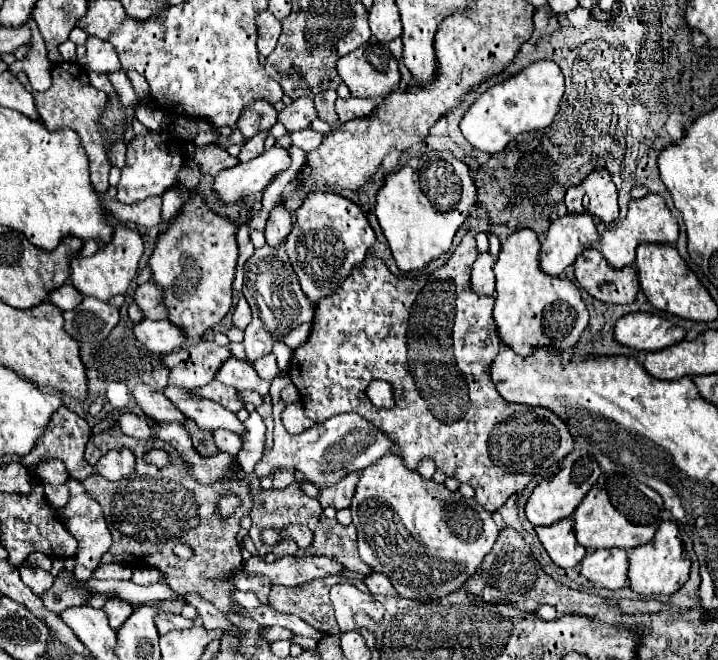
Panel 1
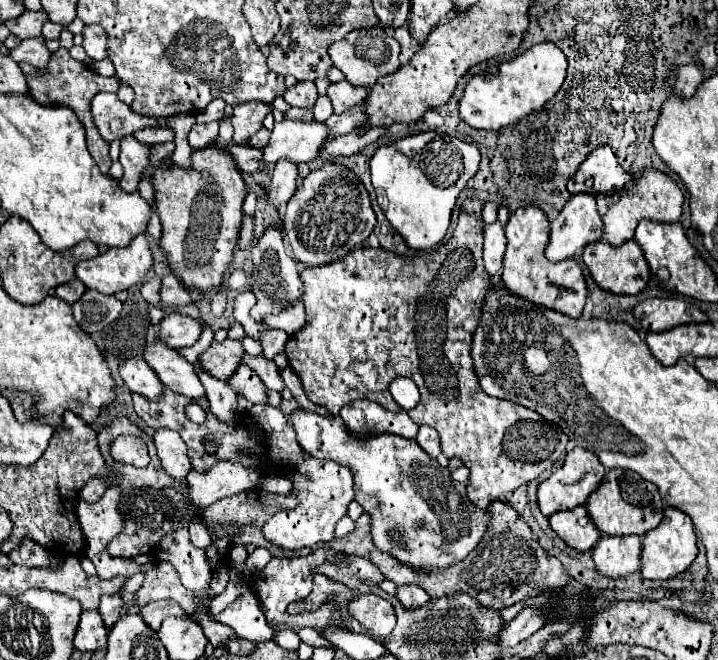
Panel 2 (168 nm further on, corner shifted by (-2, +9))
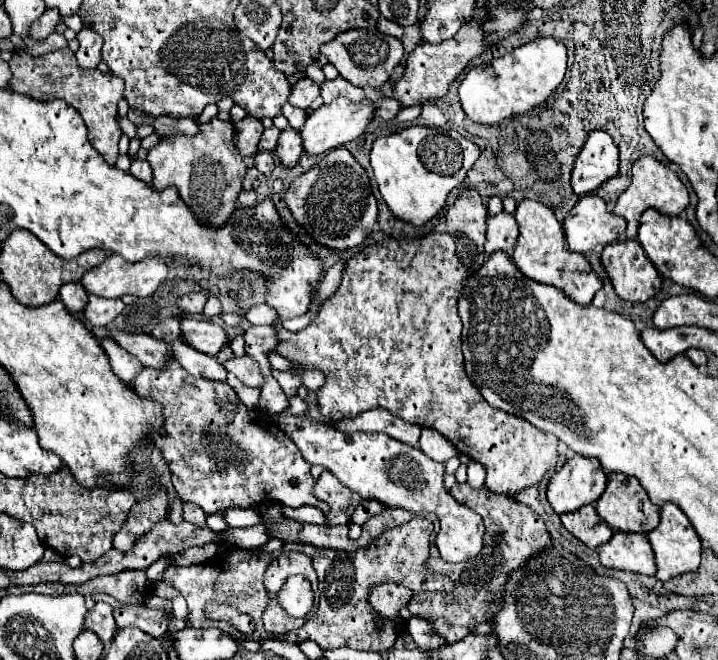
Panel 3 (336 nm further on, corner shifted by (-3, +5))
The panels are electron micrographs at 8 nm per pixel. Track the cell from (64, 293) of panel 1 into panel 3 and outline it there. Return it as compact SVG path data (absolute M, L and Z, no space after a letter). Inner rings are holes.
M66 283L66 285L62 285L58 299L64 303L64 307L70 313L80 313L82 307L86 307L88 293L82 287L82 283Z

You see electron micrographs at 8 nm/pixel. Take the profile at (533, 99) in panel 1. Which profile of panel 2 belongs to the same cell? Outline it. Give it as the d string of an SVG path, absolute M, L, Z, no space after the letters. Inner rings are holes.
M543 41L517 55L511 61L499 65L495 75L477 73L465 85L465 93L459 101L459 113L465 123L475 129L499 131L505 125L513 125L533 111L539 111L563 85L567 71L567 59L563 51L551 43Z

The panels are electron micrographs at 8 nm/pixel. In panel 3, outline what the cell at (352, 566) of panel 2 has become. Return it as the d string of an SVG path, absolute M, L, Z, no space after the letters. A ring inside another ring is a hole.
M378 583L370 587L370 605L388 619L396 619L400 607L404 607L410 597L412 591L398 583Z

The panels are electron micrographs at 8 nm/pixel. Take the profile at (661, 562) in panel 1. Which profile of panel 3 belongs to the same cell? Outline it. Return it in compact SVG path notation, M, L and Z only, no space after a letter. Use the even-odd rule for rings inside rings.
M666 503L660 511L660 527L656 527L654 531L648 533L648 541L652 545L654 557L656 557L656 577L660 581L668 581L676 575L694 571L700 565L700 539L694 531L694 527L690 527L690 519L686 519L686 515L682 515L682 511L678 511L678 507L674 507L672 503Z

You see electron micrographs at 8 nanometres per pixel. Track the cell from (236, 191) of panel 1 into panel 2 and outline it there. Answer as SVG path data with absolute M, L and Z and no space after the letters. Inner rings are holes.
M283 119L275 123L267 149L263 149L263 161L267 165L277 163L281 157L287 157L293 163L313 161L319 157L329 129L325 123L313 121L291 121Z

